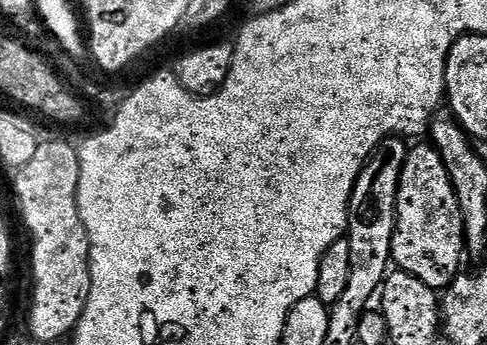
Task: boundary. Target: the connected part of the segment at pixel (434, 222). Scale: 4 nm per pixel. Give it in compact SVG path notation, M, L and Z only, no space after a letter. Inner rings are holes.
M425 143L426 145L418 145L409 150L406 154L406 162L404 163L404 171L400 175L400 187L398 188L398 222L396 223L396 231L392 239L392 261L401 272L412 275L416 279L420 279L420 283L424 283L427 287L435 291L445 291L449 289L450 284L459 277L463 272L462 257L467 256L466 251L466 228L464 227L464 219L460 199L457 198L456 187L452 185L452 175L448 175L448 167L444 165L444 159L440 155L440 151L433 143Z

